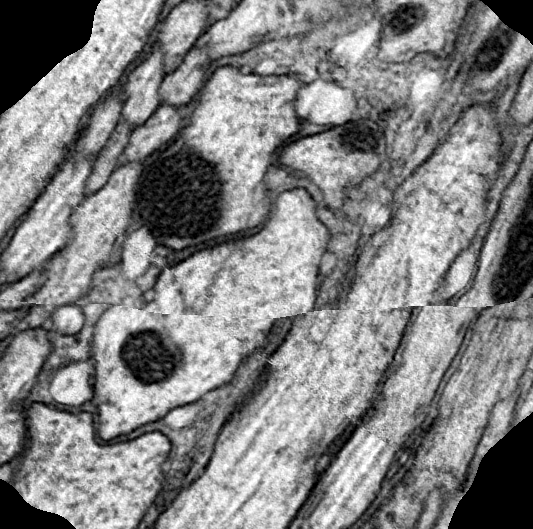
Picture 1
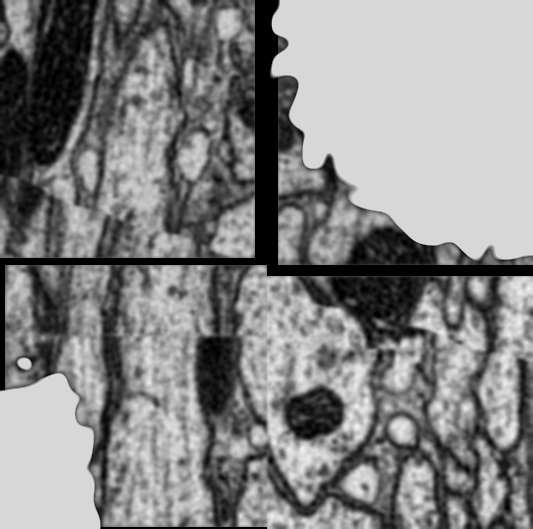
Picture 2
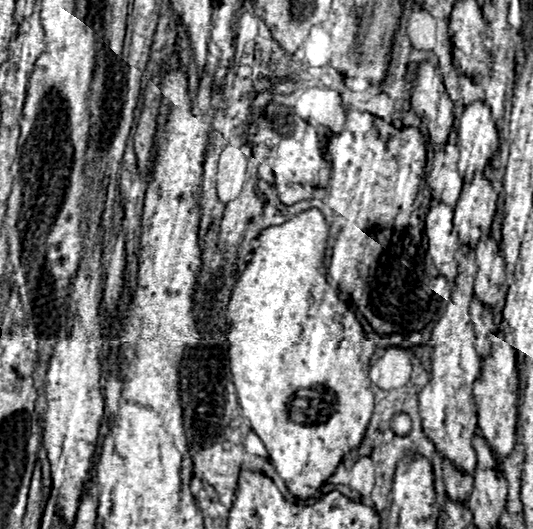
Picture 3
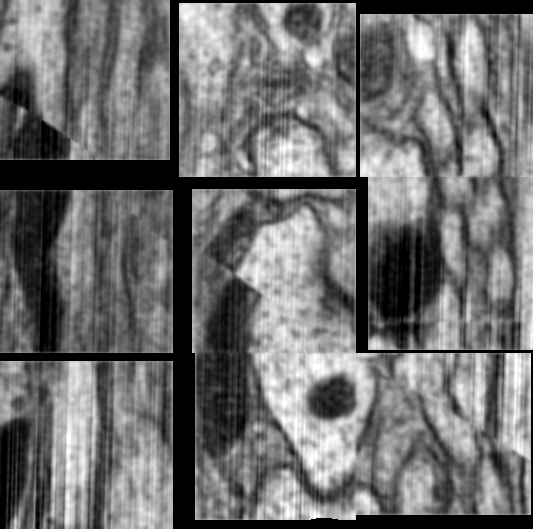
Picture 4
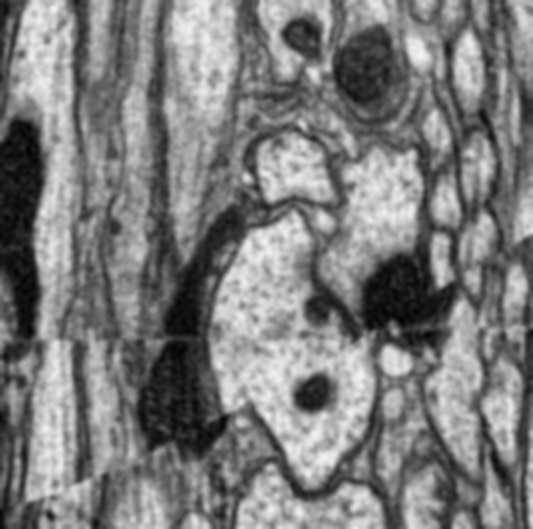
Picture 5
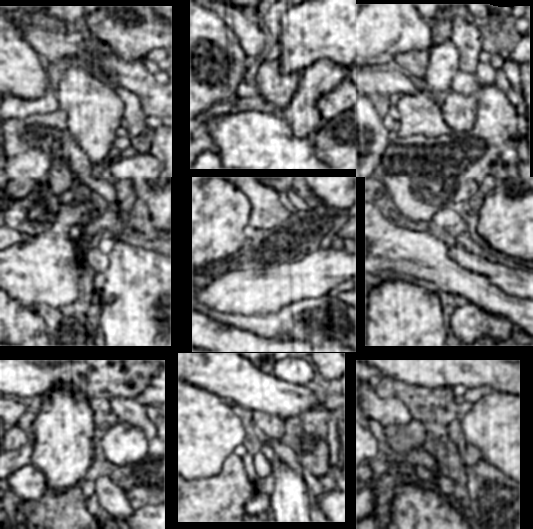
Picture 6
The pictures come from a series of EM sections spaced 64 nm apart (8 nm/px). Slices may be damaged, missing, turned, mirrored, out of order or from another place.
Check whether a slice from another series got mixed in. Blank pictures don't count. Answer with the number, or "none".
6

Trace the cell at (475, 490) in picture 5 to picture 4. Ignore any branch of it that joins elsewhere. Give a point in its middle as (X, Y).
(464, 483)

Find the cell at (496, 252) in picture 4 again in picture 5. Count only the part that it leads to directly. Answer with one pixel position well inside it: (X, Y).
(514, 301)

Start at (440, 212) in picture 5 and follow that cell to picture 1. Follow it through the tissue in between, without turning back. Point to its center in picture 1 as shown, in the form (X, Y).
(177, 87)

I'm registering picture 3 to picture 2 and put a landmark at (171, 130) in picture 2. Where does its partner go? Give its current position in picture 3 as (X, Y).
(209, 148)

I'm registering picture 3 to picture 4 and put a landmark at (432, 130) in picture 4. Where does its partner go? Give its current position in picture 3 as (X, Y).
(432, 119)

